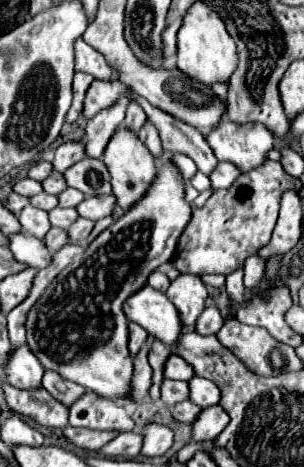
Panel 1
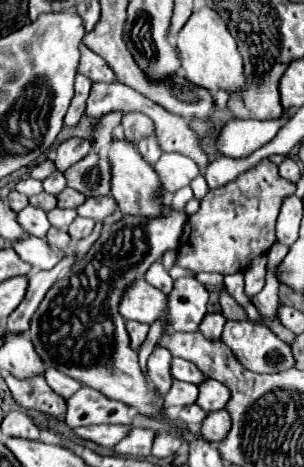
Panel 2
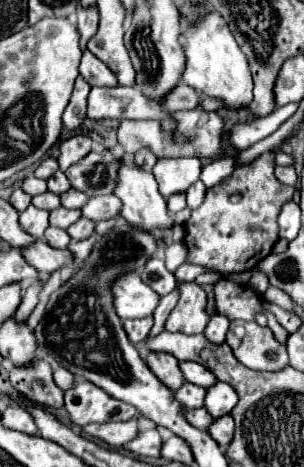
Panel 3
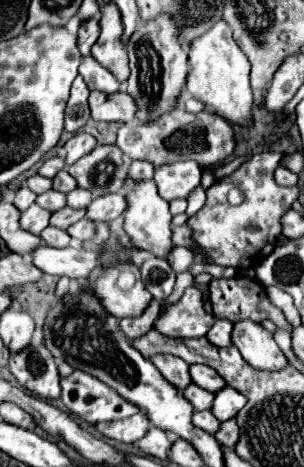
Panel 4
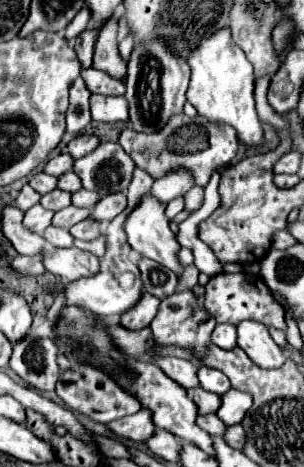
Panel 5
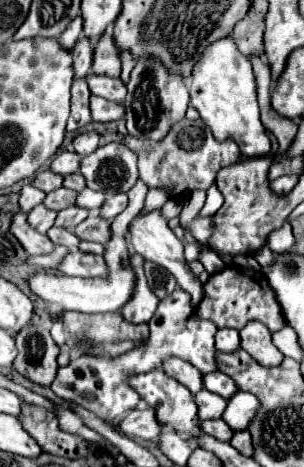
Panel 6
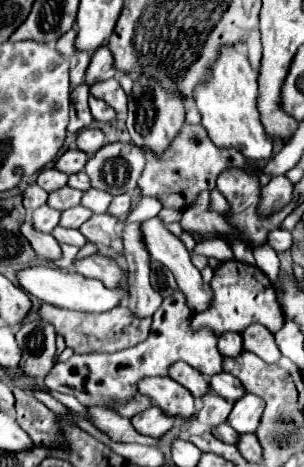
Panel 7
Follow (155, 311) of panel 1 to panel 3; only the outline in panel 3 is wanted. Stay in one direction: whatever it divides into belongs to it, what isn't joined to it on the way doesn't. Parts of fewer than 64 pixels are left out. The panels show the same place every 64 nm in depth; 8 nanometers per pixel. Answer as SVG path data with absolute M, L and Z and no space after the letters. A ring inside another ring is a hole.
M128 272L124 276L118 276L112 286L112 296L114 296L114 308L116 314L126 320L126 318L144 318L152 316L154 308L160 302L160 296L148 288L136 272Z

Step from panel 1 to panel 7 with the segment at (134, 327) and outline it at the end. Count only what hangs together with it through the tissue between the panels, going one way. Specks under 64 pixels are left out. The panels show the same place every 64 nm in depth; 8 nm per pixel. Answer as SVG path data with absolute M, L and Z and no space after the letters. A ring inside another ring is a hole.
M126 224L120 234L124 242L124 258L128 264L128 308L136 316L152 316L162 304L162 296L150 284L150 254L144 246L142 224Z

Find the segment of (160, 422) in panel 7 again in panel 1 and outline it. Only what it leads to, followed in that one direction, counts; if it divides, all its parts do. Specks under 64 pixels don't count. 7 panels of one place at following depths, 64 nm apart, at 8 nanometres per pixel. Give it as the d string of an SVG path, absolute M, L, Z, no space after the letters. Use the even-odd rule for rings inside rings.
M66 426L64 434L68 436L70 442L74 442L78 448L84 450L100 450L118 436L118 432L114 430L90 430L90 428L74 428L74 426Z

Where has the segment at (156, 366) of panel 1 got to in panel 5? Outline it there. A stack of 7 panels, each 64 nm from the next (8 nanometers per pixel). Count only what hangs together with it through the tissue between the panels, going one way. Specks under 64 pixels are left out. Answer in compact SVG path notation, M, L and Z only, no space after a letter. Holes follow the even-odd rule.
M166 356L156 360L156 364L166 372L166 376L170 376L174 382L178 382L182 388L190 390L196 388L198 382L198 364L192 364L190 360L182 360L182 358L174 358L174 356Z

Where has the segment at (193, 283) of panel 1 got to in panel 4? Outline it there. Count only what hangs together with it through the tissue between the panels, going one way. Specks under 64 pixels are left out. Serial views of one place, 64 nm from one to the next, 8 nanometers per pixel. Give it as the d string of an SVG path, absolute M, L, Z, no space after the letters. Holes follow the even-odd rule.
M192 286L184 296L168 304L162 314L156 318L154 328L168 338L202 338L214 324L214 316L204 312L202 292Z

